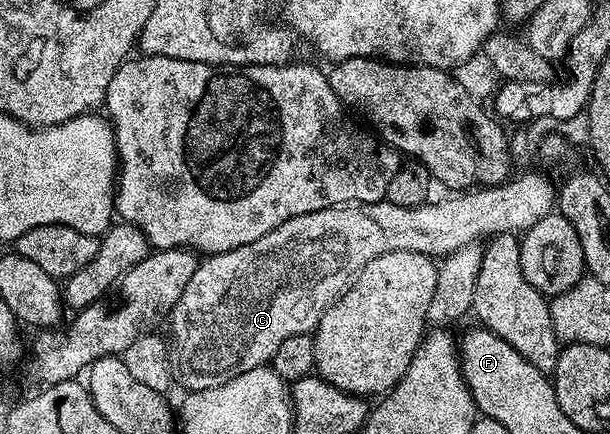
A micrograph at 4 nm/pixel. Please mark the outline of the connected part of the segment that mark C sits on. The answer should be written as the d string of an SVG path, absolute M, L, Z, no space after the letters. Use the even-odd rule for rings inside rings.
M527 172L524 176L508 179L502 184L493 185L492 188L476 188L474 190L463 190L458 194L451 194L448 200L439 200L428 202L417 206L416 208L406 208L405 206L393 206L382 199L377 204L356 204L354 202L344 204L337 208L326 208L325 210L317 210L309 214L301 214L286 220L281 226L277 226L277 230L273 230L269 234L265 234L261 238L257 238L257 242L249 242L237 246L228 252L216 252L208 255L206 258L200 259L199 265L195 268L193 278L189 278L189 282L185 286L185 290L181 294L181 298L177 298L177 302L173 306L169 317L171 323L171 338L169 337L169 351L171 370L176 381L179 380L184 384L187 392L200 392L206 388L213 386L221 386L225 382L229 382L233 378L237 378L237 374L245 374L245 370L253 370L270 365L273 354L277 354L281 342L285 342L285 338L293 338L293 334L311 334L319 325L319 319L325 314L328 306L335 303L342 296L344 290L352 284L355 277L358 276L361 269L369 262L373 262L373 258L377 258L381 254L389 254L390 252L420 252L432 258L442 258L451 252L461 250L465 246L482 241L484 238L498 236L500 234L520 234L526 228L531 228L534 224L539 224L546 218L550 212L554 213L557 208L557 188L547 176L542 176L539 172Z

